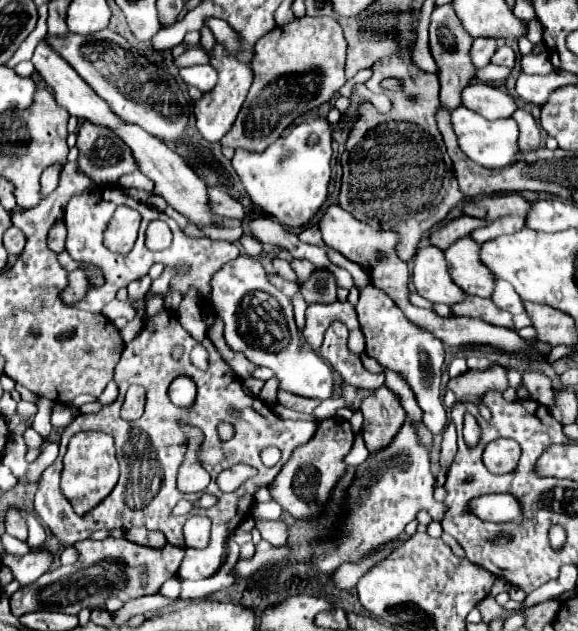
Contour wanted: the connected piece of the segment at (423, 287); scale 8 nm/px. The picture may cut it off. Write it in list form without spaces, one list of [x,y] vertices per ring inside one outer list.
[[[434,245],[420,247],[414,257],[412,283],[416,291],[432,303],[458,303],[464,299],[462,289],[448,277],[448,265],[442,251]]]

